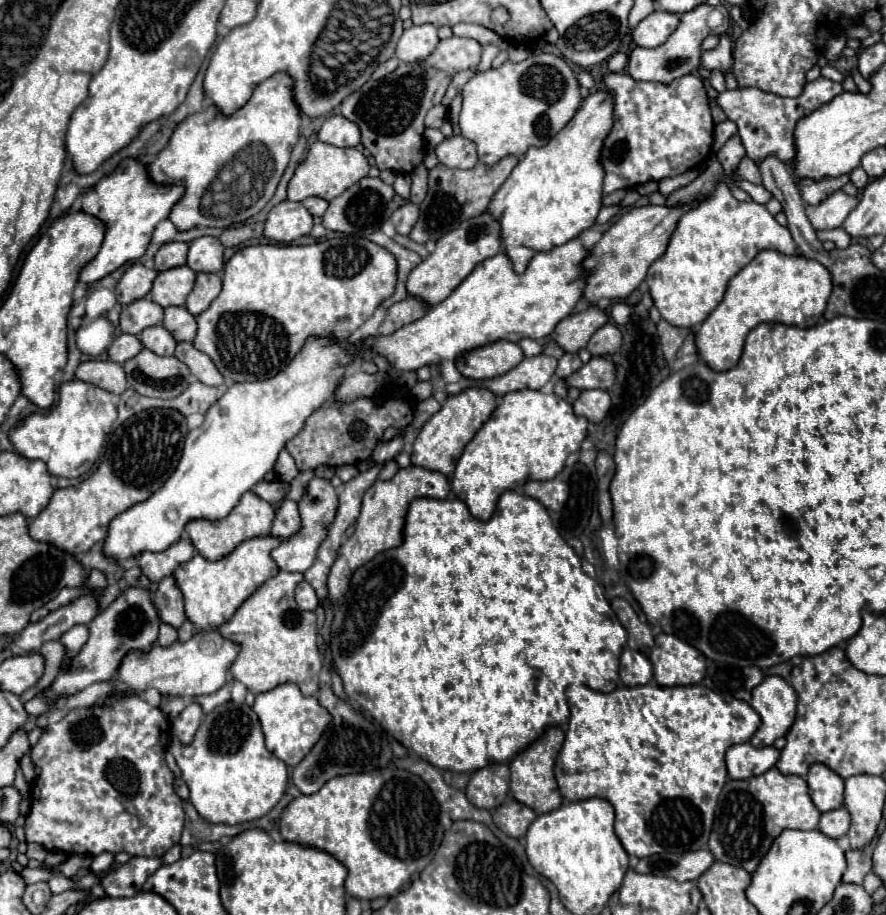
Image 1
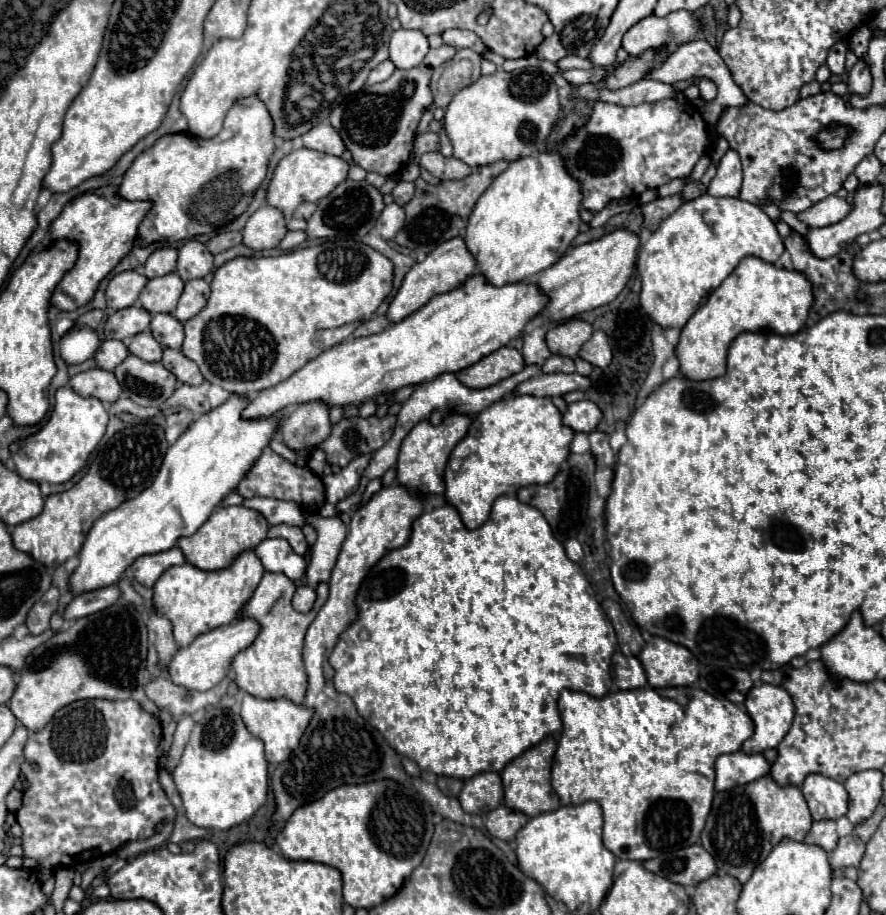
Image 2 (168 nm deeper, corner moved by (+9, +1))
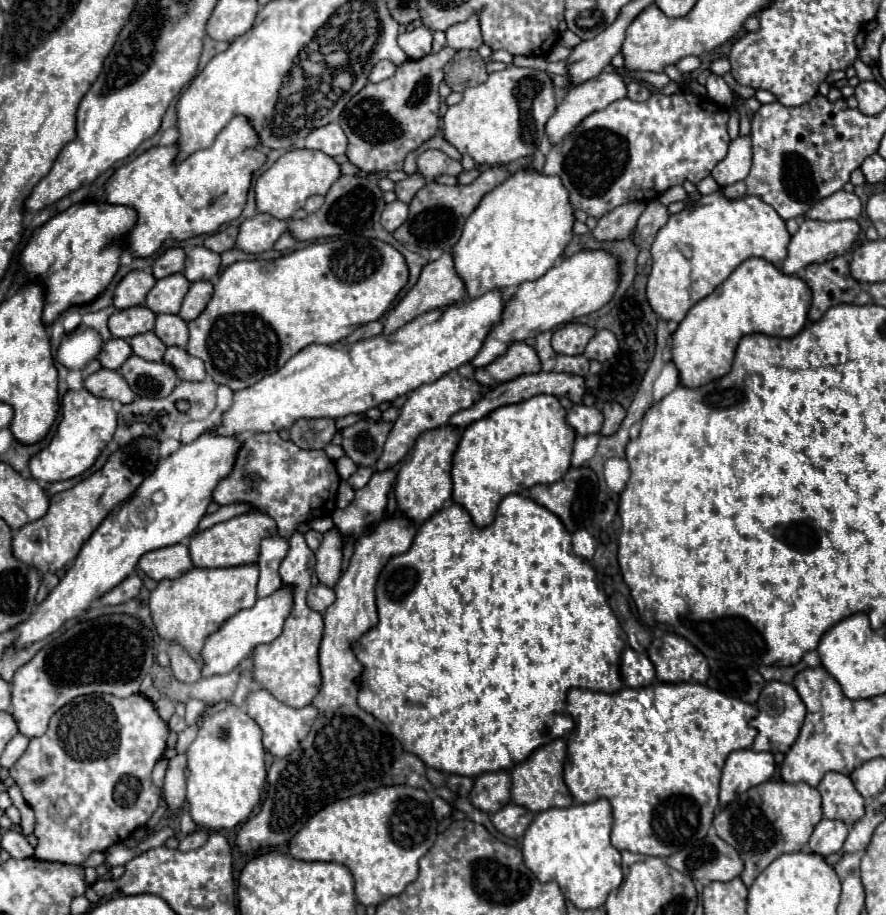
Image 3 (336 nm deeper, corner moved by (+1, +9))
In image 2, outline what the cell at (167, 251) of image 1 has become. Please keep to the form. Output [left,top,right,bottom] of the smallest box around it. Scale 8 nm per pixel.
[144,247,178,279]

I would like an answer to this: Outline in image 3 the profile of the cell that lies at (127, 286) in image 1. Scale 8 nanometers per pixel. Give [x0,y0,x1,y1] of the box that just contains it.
[114,271,156,309]

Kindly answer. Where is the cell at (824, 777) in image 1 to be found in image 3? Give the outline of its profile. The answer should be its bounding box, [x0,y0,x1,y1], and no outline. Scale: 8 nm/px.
[818,771,864,825]

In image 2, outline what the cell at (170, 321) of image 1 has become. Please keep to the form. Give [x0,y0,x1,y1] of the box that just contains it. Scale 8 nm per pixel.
[150,313,184,349]

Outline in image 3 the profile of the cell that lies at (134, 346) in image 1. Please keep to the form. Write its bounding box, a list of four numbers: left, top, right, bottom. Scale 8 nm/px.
[98,337,132,369]

